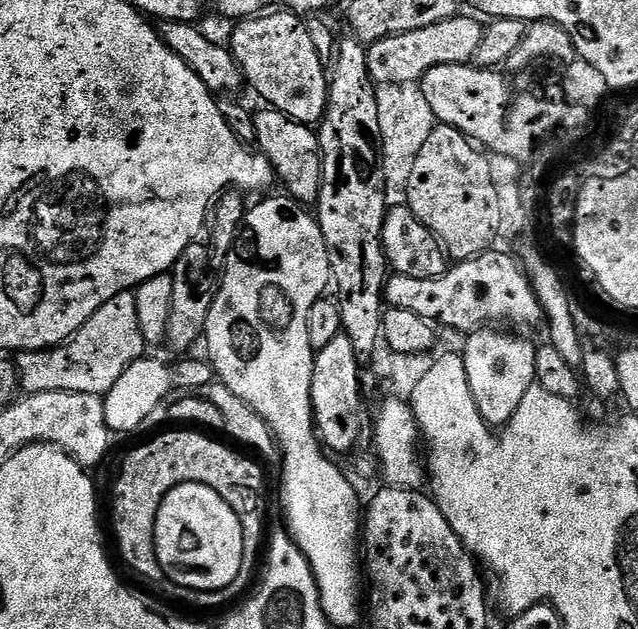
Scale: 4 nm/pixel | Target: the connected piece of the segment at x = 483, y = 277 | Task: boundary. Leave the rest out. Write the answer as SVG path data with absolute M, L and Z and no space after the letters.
M491 248L484 254L469 258L467 262L451 265L445 274L432 280L415 280L412 276L391 273L386 280L385 305L400 308L404 312L416 312L423 320L439 327L447 326L450 330L459 330L462 336L469 336L475 330L483 328L513 328L518 332L530 332L533 326L542 326L544 315L542 305L534 294L534 285L526 273L523 263L510 254L501 254L498 248Z

